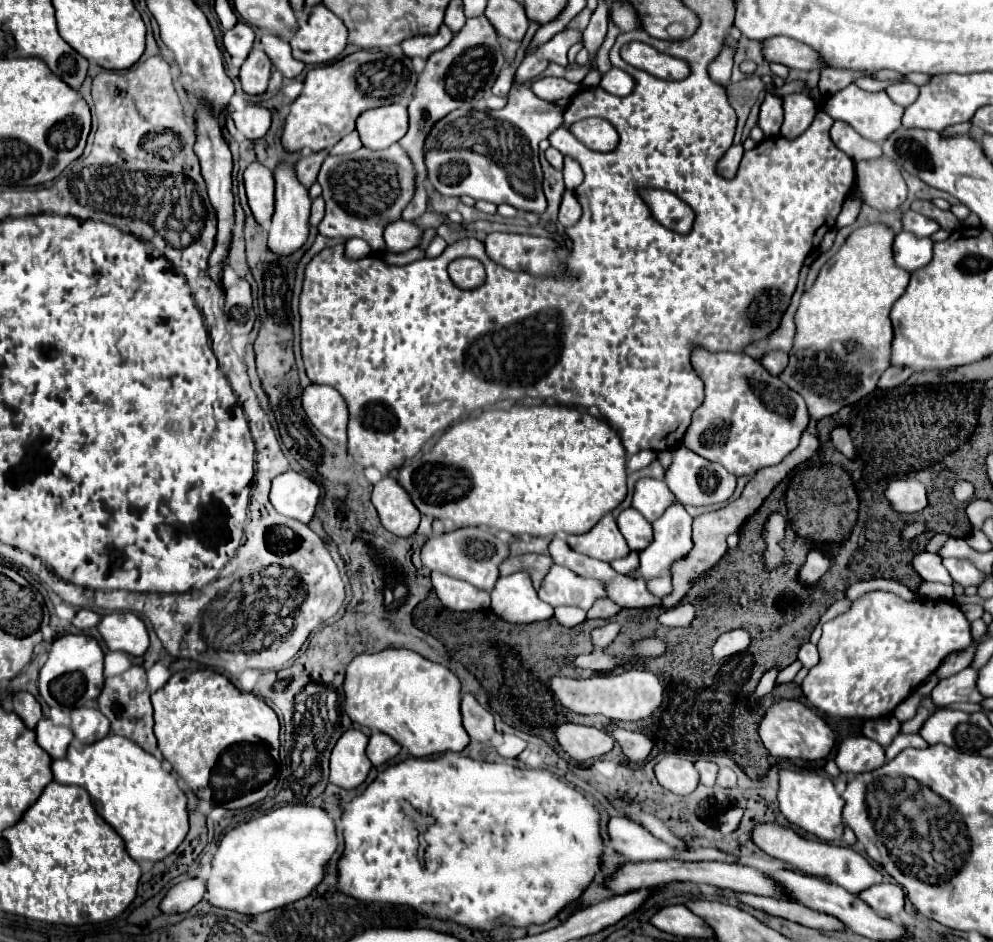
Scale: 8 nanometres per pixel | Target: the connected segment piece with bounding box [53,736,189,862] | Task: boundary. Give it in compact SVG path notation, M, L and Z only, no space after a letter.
M107 736L107 738L99 740L99 742L83 744L83 746L73 742L67 748L67 754L65 754L63 760L53 760L53 774L55 774L55 782L83 786L91 794L91 798L101 804L101 816L125 840L129 856L133 860L137 860L137 862L141 862L141 860L149 860L149 862L163 860L165 856L175 852L175 848L183 842L185 834L189 832L187 798L179 790L175 778L169 772L163 770L161 762L153 754L141 750L129 738Z

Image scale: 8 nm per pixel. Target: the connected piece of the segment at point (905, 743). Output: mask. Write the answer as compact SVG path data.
M899 734L893 742L891 742L891 746L889 746L889 750L887 750L887 758L891 760L891 758L895 758L901 750L905 750L905 748L927 748L929 744L919 736L919 734Z

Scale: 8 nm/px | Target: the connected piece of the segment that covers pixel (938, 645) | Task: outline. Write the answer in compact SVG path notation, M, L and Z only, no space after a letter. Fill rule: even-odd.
M869 592L853 602L847 614L833 618L823 624L823 636L819 640L821 660L809 670L801 688L809 706L823 714L839 718L885 718L891 716L899 702L903 702L931 672L937 670L941 660L951 652L965 650L971 644L969 620L949 600L915 600L905 602L903 598L889 592Z

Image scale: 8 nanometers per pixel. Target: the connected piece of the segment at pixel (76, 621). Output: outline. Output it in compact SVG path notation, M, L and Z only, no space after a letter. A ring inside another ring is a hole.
M79 610L73 618L73 626L77 626L79 630L87 630L87 628L93 628L99 624L99 614L93 612L93 610Z

